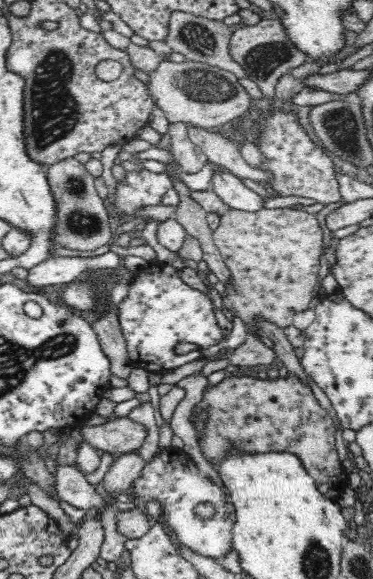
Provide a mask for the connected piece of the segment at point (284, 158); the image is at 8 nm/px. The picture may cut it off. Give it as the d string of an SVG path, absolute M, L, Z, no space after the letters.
M272 112L262 121L260 131L262 133L258 137L257 147L268 158L268 163L264 163L261 169L272 172L274 181L270 186L276 188L280 196L296 195L314 199L323 205L341 201L339 184L334 178L335 171L341 166L322 148L312 143L306 131L296 123L294 114Z

